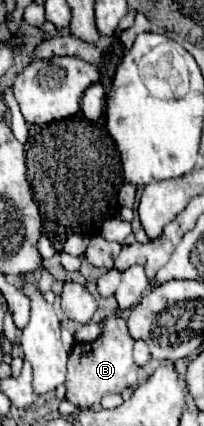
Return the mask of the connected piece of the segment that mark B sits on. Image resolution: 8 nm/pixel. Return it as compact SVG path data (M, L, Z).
M119 315L103 319L103 333L91 343L75 343L67 359L67 395L65 399L79 409L97 407L101 397L107 393L123 393L127 387L137 383L137 365L133 361L133 343L127 323Z

